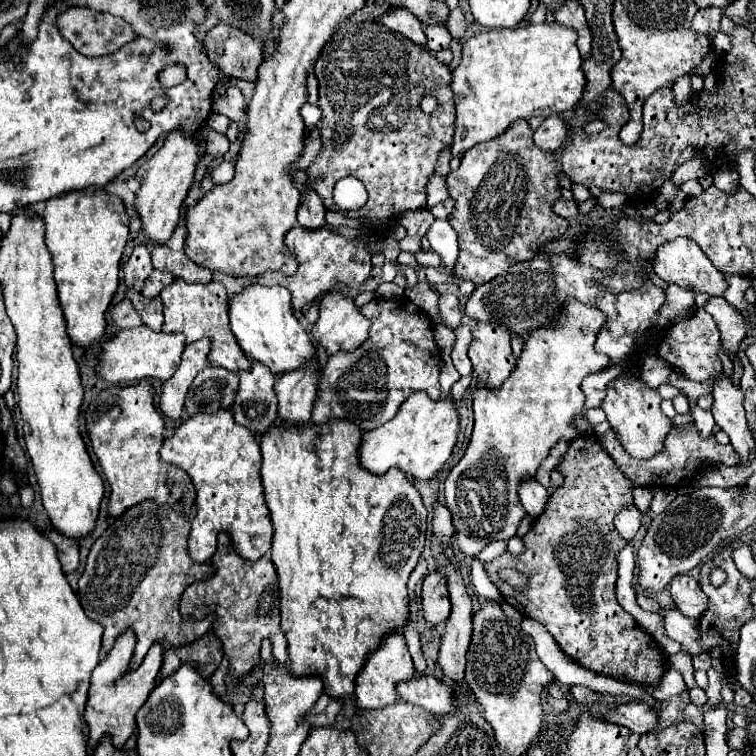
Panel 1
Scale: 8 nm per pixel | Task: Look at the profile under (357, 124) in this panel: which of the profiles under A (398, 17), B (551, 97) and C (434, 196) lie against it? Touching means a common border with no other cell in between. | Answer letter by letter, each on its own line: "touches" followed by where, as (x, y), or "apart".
A: touches (402, 35)
B: touches (454, 107)
C: touches (426, 189)

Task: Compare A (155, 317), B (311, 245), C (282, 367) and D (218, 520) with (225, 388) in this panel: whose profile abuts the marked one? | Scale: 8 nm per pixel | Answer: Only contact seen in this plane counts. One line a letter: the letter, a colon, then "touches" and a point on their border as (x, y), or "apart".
A: apart
B: apart
C: apart
D: touches (208, 413)

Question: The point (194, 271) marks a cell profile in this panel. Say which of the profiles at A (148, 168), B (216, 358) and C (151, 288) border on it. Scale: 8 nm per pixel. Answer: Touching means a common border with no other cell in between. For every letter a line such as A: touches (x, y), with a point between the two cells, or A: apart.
A: touches (157, 244)
B: touches (193, 283)
C: touches (163, 272)

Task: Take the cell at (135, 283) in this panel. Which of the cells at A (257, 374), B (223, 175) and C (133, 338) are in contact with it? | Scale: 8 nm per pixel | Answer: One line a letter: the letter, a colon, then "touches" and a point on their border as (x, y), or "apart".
A: apart
B: apart
C: apart

